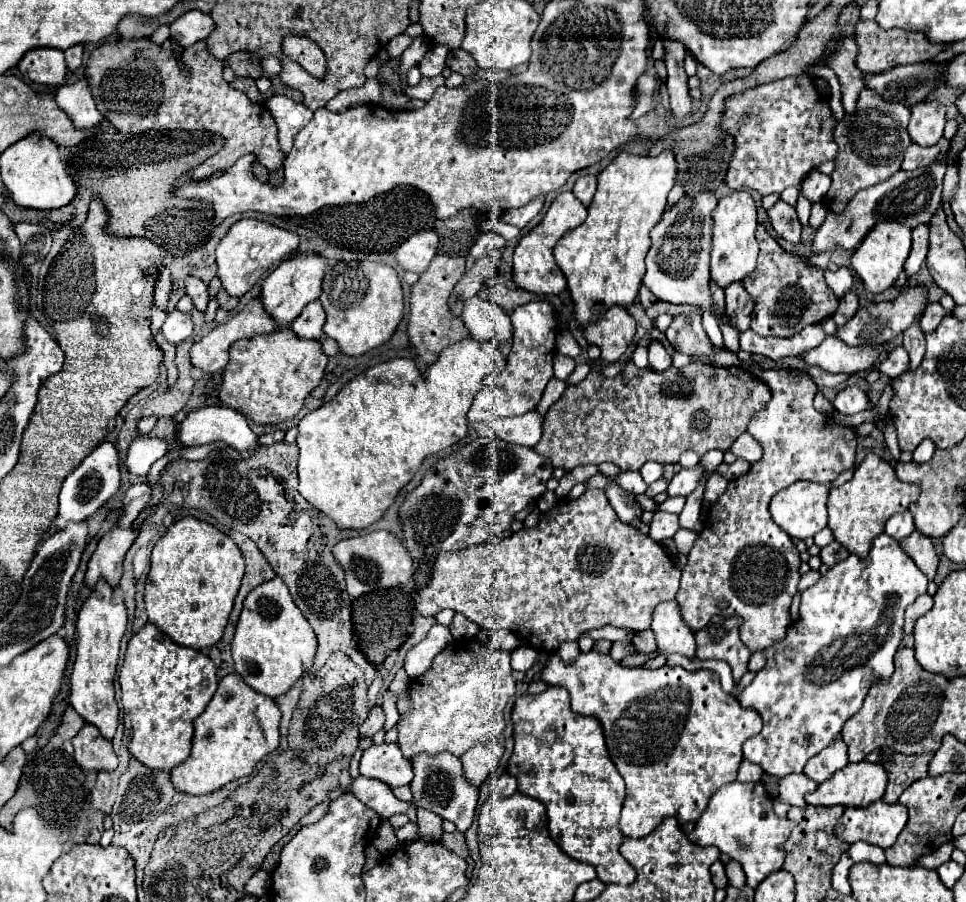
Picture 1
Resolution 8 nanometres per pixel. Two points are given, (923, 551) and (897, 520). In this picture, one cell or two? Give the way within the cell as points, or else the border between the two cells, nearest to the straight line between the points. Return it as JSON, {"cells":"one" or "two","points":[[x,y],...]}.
{"cells":"two","points":[[900,543],[902,540],[908,538],[908,536],[910,536],[910,534],[912,534],[914,530],[916,530]]}

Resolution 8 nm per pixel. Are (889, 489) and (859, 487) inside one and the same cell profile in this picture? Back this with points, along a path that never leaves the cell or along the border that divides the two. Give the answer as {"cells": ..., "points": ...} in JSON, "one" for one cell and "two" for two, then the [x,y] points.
{"cells":"one","points":[[884,495],[863,481]]}

